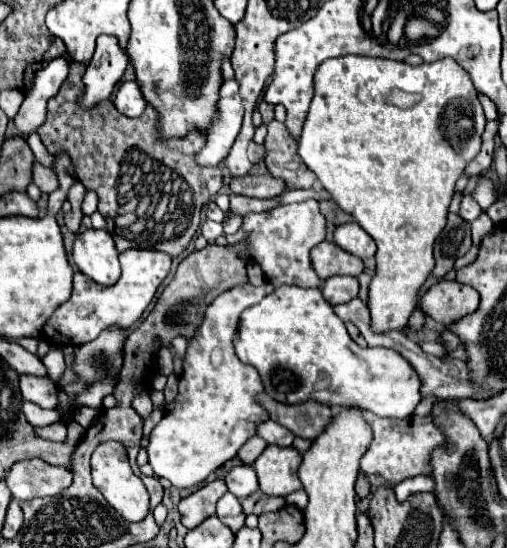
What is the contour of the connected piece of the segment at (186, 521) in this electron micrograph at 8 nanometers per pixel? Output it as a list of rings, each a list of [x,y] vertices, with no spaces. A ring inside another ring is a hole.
[[[216,478],[214,482],[208,482],[204,488],[196,490],[194,494],[186,496],[178,504],[178,512],[182,516],[182,524],[192,530],[206,518],[210,518],[216,512],[216,502],[220,496],[226,494],[226,484],[222,478]]]

